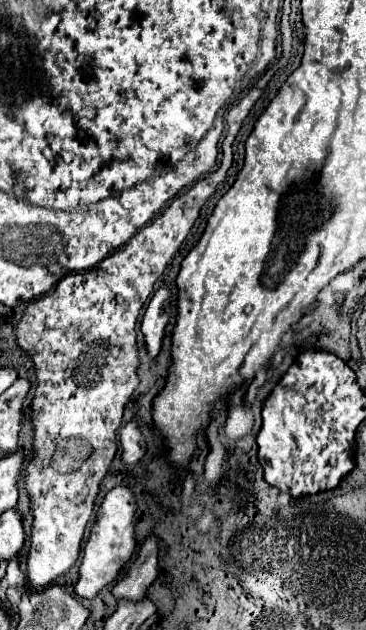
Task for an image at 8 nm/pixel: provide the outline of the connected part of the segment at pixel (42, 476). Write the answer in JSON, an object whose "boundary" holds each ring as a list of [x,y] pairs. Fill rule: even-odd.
{"boundary":[[[278,65],[268,66],[248,95],[226,115],[224,159],[220,167],[184,195],[176,197],[148,227],[138,231],[124,249],[106,257],[90,271],[70,273],[52,293],[36,299],[16,325],[18,345],[36,365],[38,387],[32,401],[36,457],[26,467],[26,489],[32,497],[34,525],[26,575],[30,587],[46,587],[66,573],[80,555],[84,529],[92,517],[102,479],[108,475],[118,451],[118,429],[124,405],[138,387],[140,353],[136,345],[136,321],[140,309],[154,293],[156,279],[190,233],[204,201],[224,181],[232,165],[232,143],[242,121],[262,97]]]}

